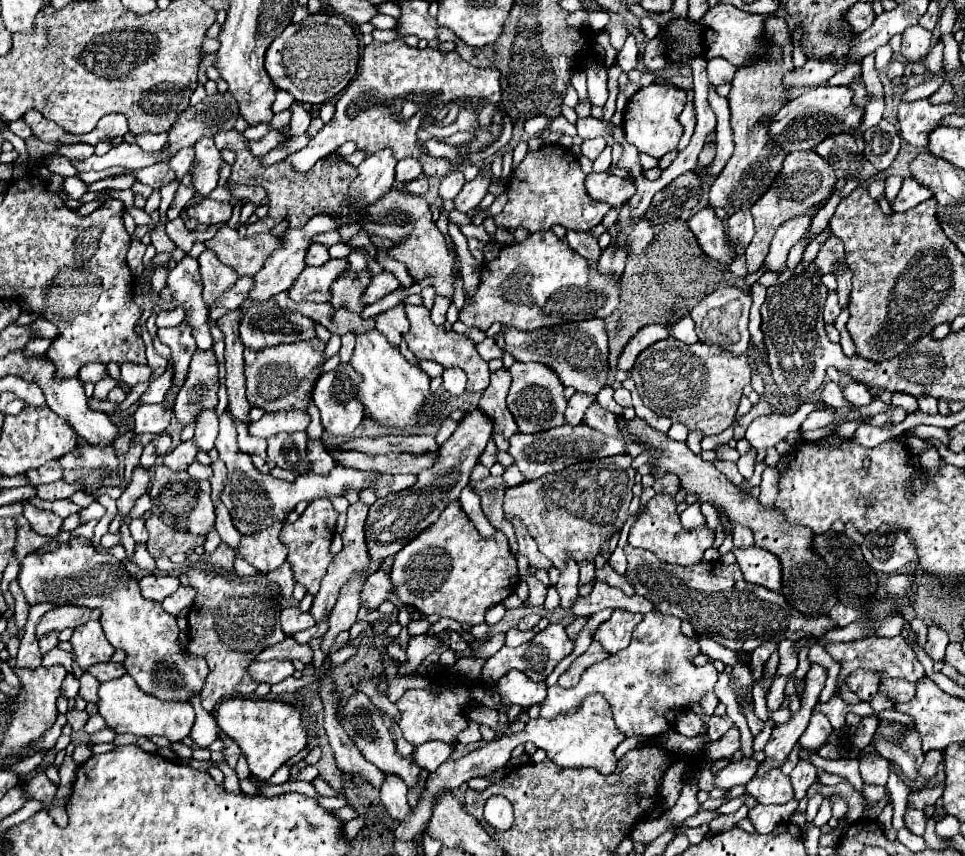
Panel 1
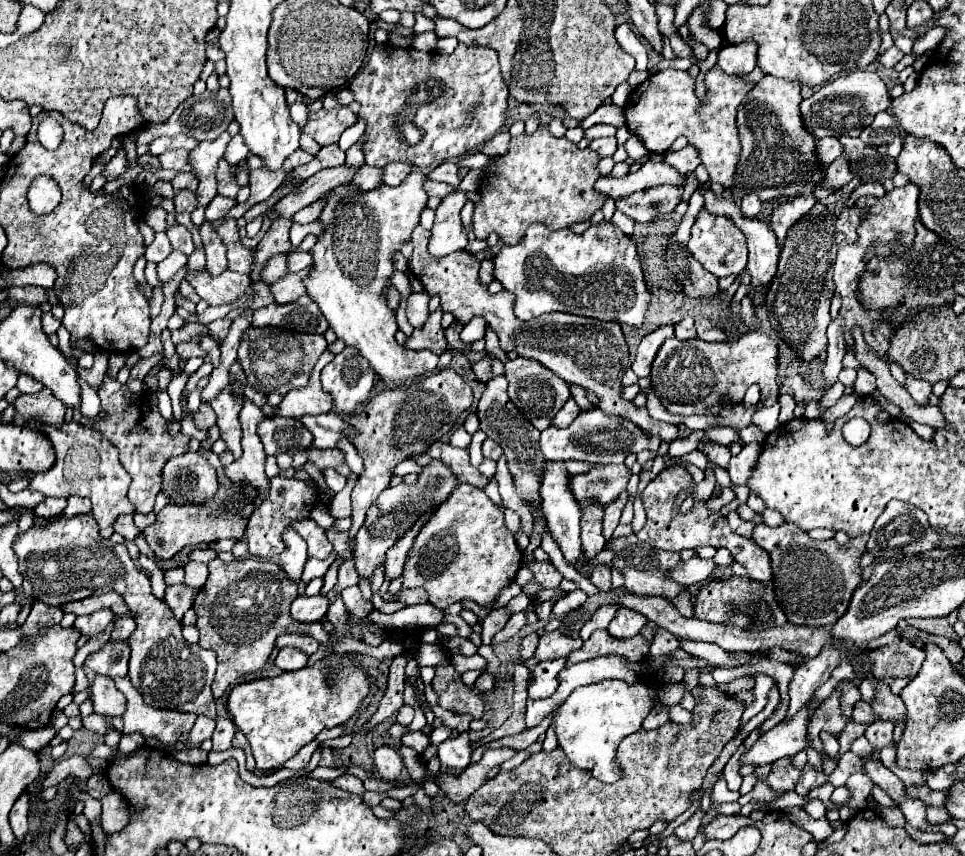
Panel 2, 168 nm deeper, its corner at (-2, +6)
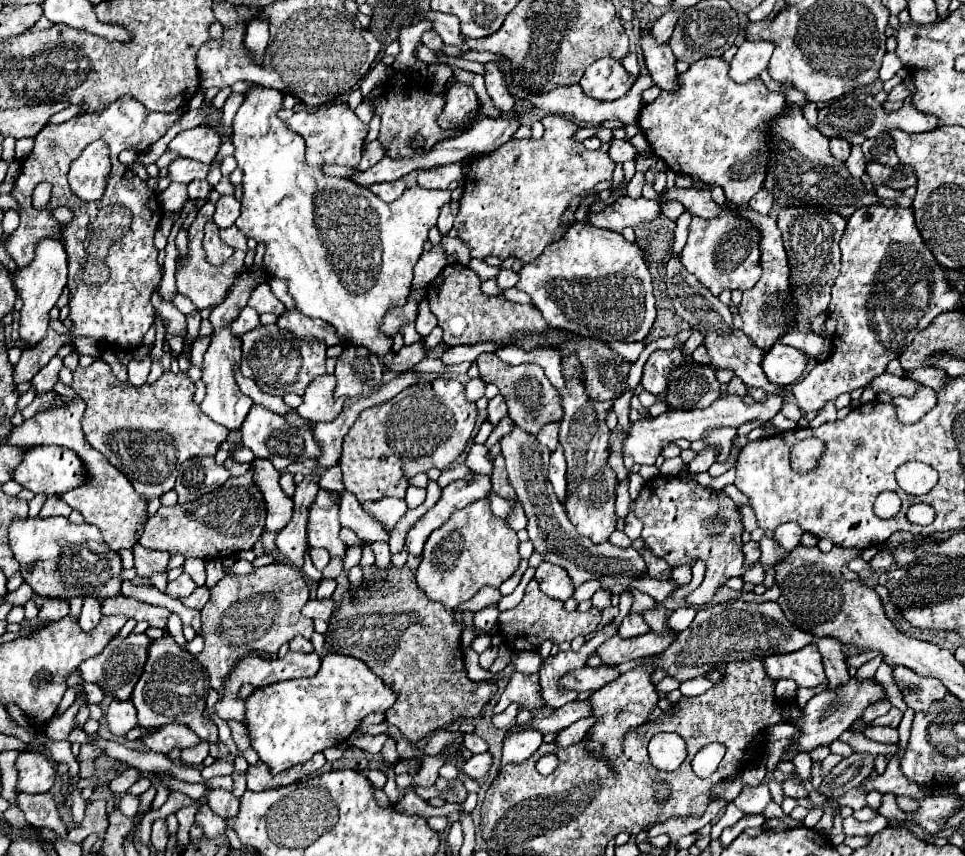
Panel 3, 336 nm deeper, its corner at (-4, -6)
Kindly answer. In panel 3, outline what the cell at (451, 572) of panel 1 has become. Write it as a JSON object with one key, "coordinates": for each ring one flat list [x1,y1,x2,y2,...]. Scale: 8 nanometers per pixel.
{"coordinates":[[474,500,460,512,454,512,442,528,430,534,424,544,422,562,416,570,416,584,430,600,456,610,480,588,500,588,500,584,516,572,520,564,518,544,516,532,490,512,488,500]]}

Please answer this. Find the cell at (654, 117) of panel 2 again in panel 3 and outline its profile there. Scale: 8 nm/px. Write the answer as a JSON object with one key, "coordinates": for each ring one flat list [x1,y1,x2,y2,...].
{"coordinates":[[702,58,694,62,684,74,678,76,678,92,660,92,660,96,652,104,646,104,640,110,638,124,652,152,660,160,664,160,668,168,672,168,674,172,690,170,680,174,696,176,708,184,716,184,726,192,726,200,730,204,746,206,748,200,762,188,766,176,768,146,766,146,766,134,762,132,762,126,766,120,780,116,784,108,786,108,784,94,770,92,760,78,750,80,746,84,736,84,728,76,728,62,724,62,722,58]]}

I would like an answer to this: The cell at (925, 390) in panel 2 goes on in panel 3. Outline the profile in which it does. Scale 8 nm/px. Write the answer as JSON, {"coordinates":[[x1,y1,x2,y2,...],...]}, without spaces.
{"coordinates":[[884,372,882,376,878,376,872,384,876,394,890,394,890,396,906,396,906,398,914,398,918,388,922,386,920,382,912,380,912,378,900,378,894,374]]}

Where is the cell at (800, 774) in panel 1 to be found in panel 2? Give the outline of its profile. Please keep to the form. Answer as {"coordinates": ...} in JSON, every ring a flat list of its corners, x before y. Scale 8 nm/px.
{"coordinates":[[836,690,832,692,832,696,828,696,822,704,822,710,816,712,816,716,812,718,812,724,810,724,810,746,816,748,816,750,822,750,822,742,818,738,818,734,822,730,828,730,828,732,834,732,837,737,844,730,844,718,840,716,840,700,836,700]]}

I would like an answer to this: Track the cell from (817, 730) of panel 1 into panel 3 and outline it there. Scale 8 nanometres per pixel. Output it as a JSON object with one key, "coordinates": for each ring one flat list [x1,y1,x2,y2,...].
{"coordinates":[[894,666,892,676,894,676,896,684,906,684,906,688,910,688,910,694,906,692,904,702,912,710,926,710,934,700,940,700,946,694,946,688,942,686,940,680,916,676,916,672,910,672,910,668]]}

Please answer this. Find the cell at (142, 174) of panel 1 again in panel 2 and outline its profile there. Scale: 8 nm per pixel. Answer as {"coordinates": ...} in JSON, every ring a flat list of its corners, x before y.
{"coordinates":[[184,150,164,152,158,160,160,160,162,168,170,168,170,170,176,170,176,172,190,172,192,170,192,166,188,162,188,152,184,152]]}

